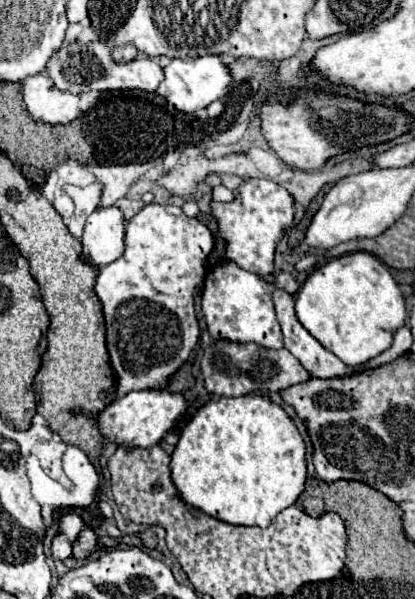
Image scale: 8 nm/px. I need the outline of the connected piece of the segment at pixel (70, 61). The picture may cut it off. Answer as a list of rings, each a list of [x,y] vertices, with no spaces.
[[[93,41],[89,45],[65,43],[49,61],[45,73],[53,79],[55,87],[67,89],[73,93],[87,91],[111,91],[111,89],[139,89],[139,91],[155,91],[163,81],[163,67],[149,57],[135,59],[131,63],[113,63],[109,57],[109,49]]]

